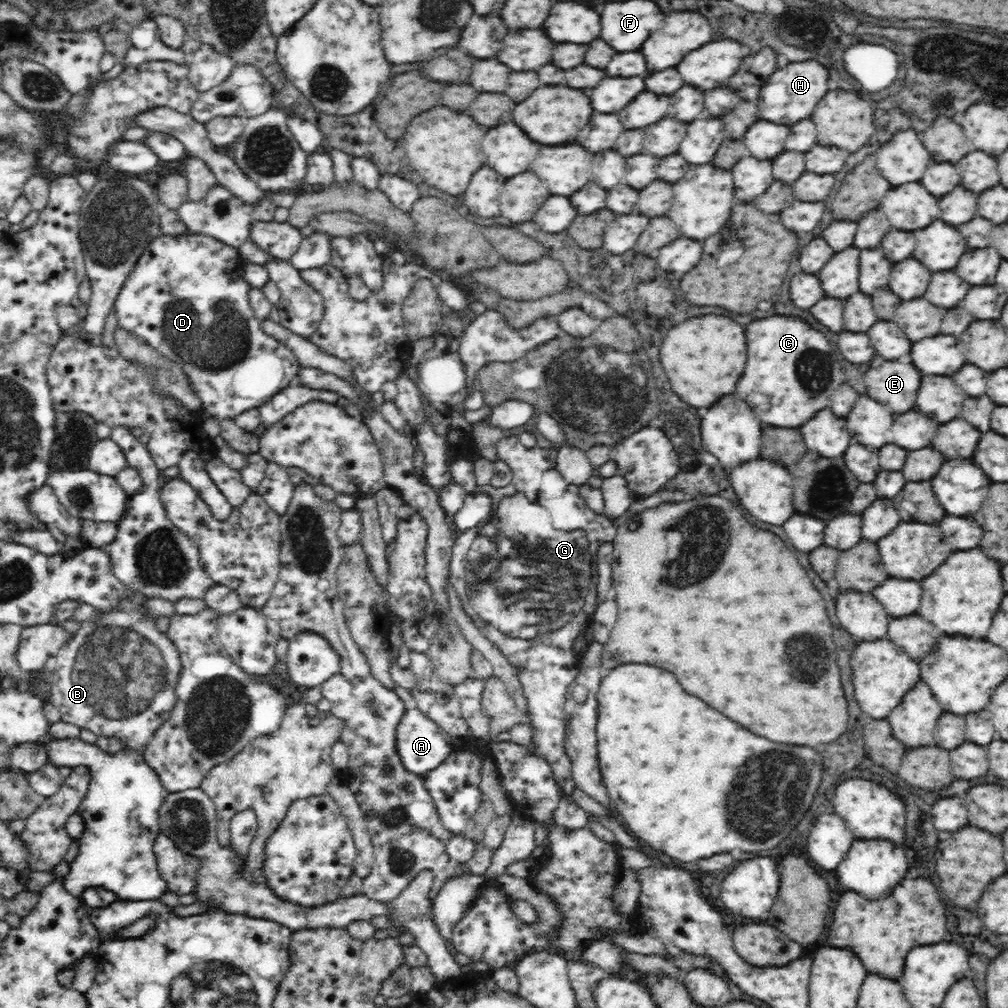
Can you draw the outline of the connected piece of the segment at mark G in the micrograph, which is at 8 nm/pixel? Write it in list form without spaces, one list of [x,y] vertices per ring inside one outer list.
[[[542,414],[540,418],[535,419],[534,423],[537,426],[537,432],[543,434],[546,439],[550,440],[550,442],[554,444],[554,448],[550,448],[550,450],[543,450],[542,448],[535,447],[528,450],[528,448],[524,448],[524,446],[522,446],[517,437],[508,438],[507,436],[504,436],[499,444],[498,457],[500,457],[510,467],[510,469],[512,469],[512,481],[508,484],[508,486],[501,488],[492,487],[490,486],[491,484],[488,484],[488,486],[480,486],[476,483],[474,463],[470,463],[470,461],[466,461],[465,459],[455,460],[453,468],[455,482],[460,485],[460,487],[464,488],[467,493],[486,493],[492,499],[492,517],[494,517],[494,520],[484,523],[476,532],[460,534],[458,539],[455,540],[455,543],[453,544],[453,553],[451,554],[451,563],[449,564],[449,580],[451,580],[456,592],[461,597],[463,608],[475,623],[475,626],[478,628],[480,634],[484,637],[490,637],[490,639],[494,642],[494,645],[509,660],[509,662],[517,668],[517,672],[519,672],[519,681],[523,686],[523,693],[528,700],[525,713],[527,714],[527,722],[533,728],[530,745],[531,752],[536,755],[536,757],[544,759],[544,761],[550,765],[554,780],[556,781],[556,784],[558,784],[558,787],[560,787],[560,792],[564,795],[571,795],[576,788],[576,783],[574,783],[574,777],[572,777],[570,757],[566,755],[566,751],[564,750],[565,726],[567,720],[564,711],[564,702],[566,692],[569,689],[569,684],[576,678],[583,657],[583,655],[574,654],[572,642],[574,642],[577,635],[582,632],[582,628],[590,623],[592,614],[597,609],[596,582],[598,579],[598,559],[596,554],[598,552],[598,547],[606,542],[614,543],[619,526],[626,519],[612,519],[609,516],[606,516],[604,512],[602,512],[602,514],[598,514],[584,502],[584,499],[578,494],[578,486],[573,484],[569,484],[566,492],[564,492],[564,494],[562,494],[559,498],[550,498],[550,500],[538,502],[537,494],[543,478],[543,472],[554,468],[557,451],[560,446],[562,447],[564,445],[565,431],[561,428],[561,425],[548,414]]]

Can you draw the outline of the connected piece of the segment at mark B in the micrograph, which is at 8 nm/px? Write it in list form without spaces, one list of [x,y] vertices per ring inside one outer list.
[[[128,590],[125,593],[125,598],[120,602],[120,605],[114,606],[108,610],[95,610],[94,616],[88,618],[86,622],[79,622],[78,630],[66,641],[55,654],[52,661],[52,684],[51,684],[51,704],[56,707],[61,715],[61,721],[74,724],[78,729],[90,730],[96,736],[114,737],[118,739],[124,747],[128,749],[136,749],[143,754],[145,746],[153,737],[153,734],[169,719],[172,706],[177,701],[176,682],[180,676],[181,660],[179,650],[175,648],[175,644],[169,639],[167,633],[163,633],[156,626],[155,616],[151,616],[147,609],[143,608],[145,600],[148,599],[144,594]]]

